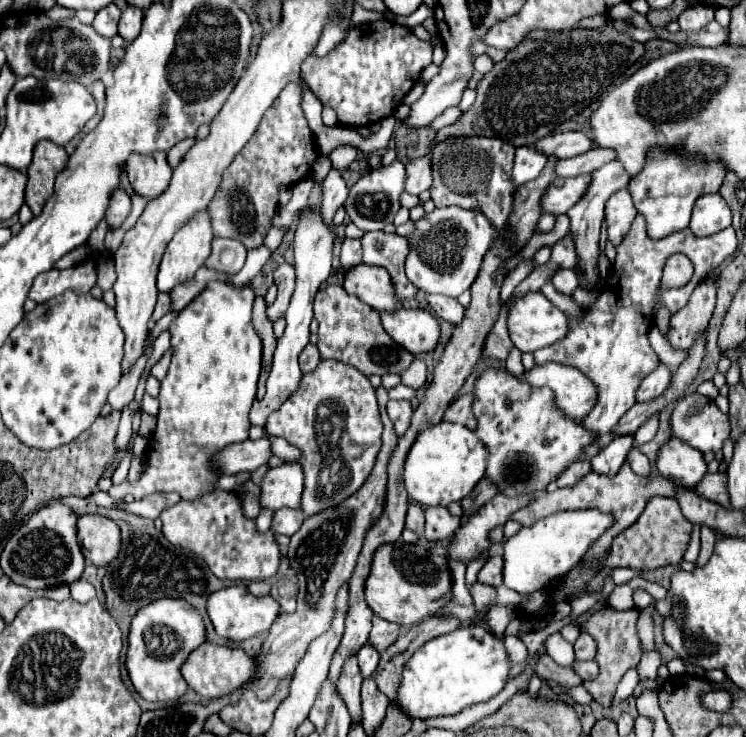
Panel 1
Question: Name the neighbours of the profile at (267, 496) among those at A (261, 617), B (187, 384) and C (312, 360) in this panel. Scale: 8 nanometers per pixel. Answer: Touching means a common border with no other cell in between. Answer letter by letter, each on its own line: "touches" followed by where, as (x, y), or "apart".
A: apart
B: apart
C: apart

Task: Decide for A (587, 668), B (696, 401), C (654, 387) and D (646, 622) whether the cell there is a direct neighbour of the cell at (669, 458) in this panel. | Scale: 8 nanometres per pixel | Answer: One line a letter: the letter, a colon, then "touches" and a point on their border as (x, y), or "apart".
A: apart
B: touches (688, 445)
C: apart
D: apart

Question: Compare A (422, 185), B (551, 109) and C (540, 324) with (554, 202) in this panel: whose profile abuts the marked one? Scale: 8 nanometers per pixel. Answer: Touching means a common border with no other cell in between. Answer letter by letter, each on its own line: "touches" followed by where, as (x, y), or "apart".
A: apart
B: apart
C: apart

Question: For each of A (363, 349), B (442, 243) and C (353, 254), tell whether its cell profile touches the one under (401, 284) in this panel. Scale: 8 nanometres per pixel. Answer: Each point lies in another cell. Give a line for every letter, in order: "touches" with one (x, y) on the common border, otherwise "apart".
A: apart
B: touches (404, 267)
C: touches (361, 249)

